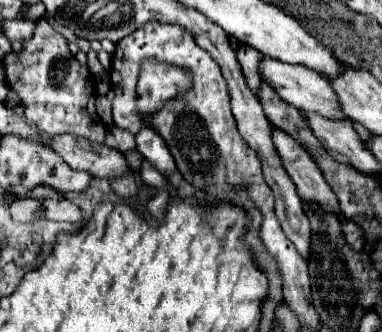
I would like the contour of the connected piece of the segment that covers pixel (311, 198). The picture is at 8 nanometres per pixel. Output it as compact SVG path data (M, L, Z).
M271 126L271 134L279 156L283 158L283 168L297 186L299 196L307 202L319 202L341 216L341 210L337 208L337 198L323 180L321 170L317 162L309 156L309 152L281 128Z

